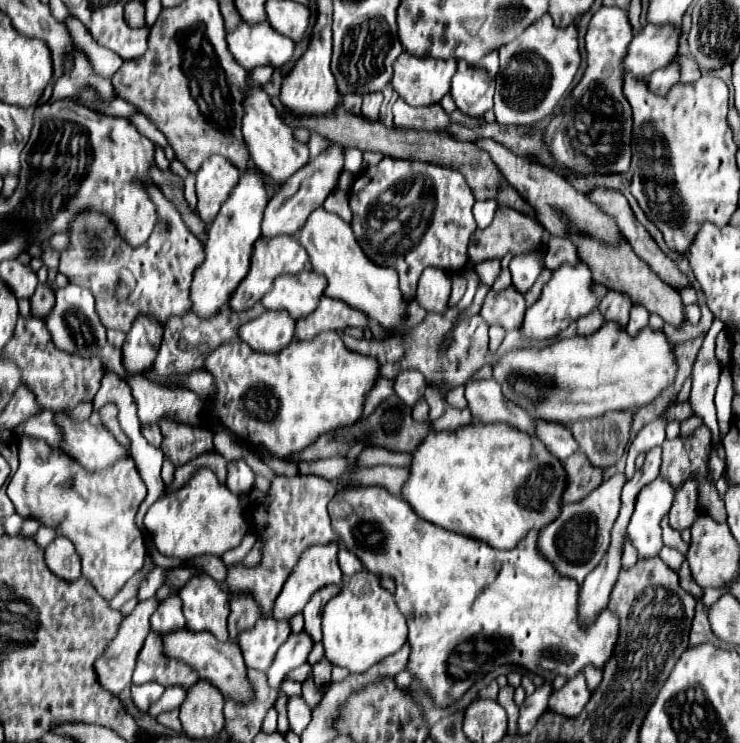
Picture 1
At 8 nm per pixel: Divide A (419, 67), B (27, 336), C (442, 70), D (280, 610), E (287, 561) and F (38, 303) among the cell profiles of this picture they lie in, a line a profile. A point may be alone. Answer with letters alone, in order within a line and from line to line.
A C
B
D
E
F

